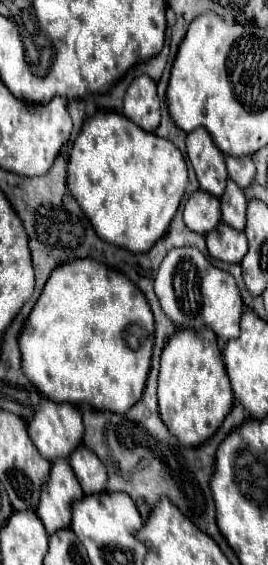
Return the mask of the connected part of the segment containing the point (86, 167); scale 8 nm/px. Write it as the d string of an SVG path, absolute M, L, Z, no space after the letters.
M98 110L94 116L90 116L70 150L68 190L80 204L82 212L88 216L96 234L104 242L126 248L130 252L146 252L166 234L184 196L186 184L188 168L182 152L170 140L164 140L152 132L142 130L140 126L134 126L134 122L130 122L130 118L120 112Z

